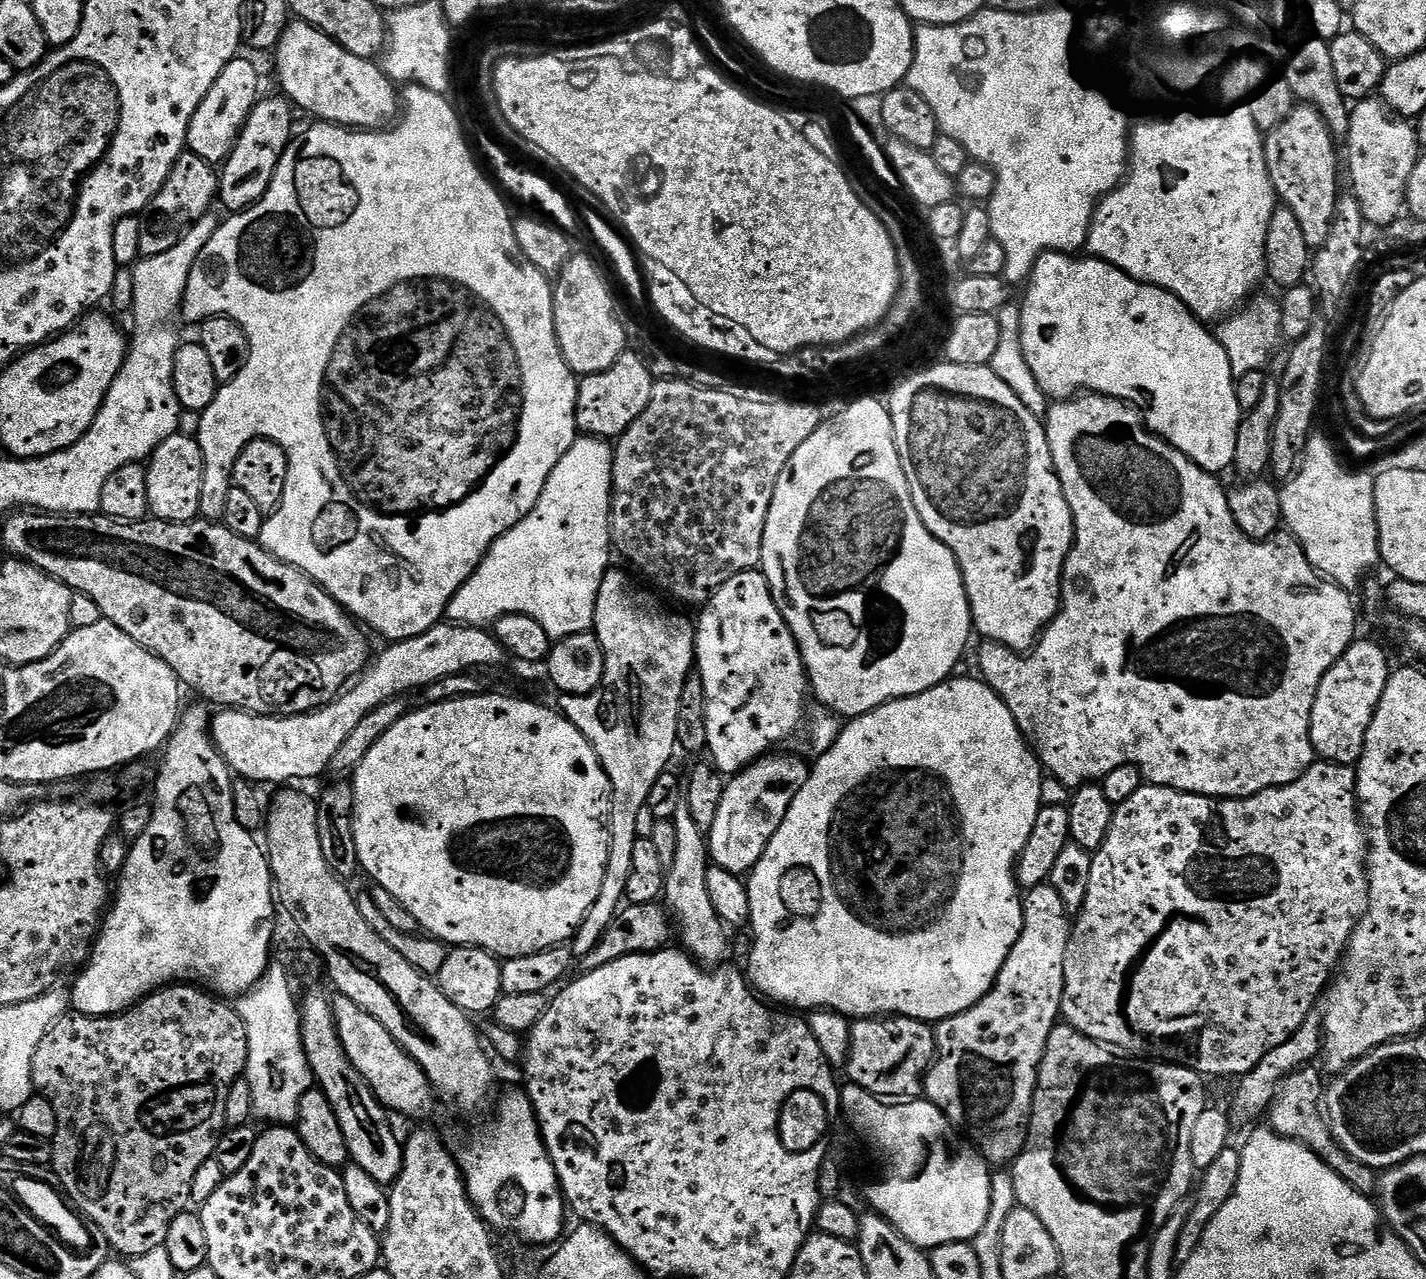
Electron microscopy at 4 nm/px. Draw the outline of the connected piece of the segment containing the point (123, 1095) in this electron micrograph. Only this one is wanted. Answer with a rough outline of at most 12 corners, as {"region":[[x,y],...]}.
{"region":[[186,984],[66,1014],[32,1087],[73,1205],[76,1136],[112,1146],[79,1211],[164,1246],[245,1075],[235,1007]]}

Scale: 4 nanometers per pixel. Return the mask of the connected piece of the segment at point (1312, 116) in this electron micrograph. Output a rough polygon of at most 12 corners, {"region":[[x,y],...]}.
{"region":[[1300,104],[1264,141],[1308,247],[1330,238],[1337,141]]}

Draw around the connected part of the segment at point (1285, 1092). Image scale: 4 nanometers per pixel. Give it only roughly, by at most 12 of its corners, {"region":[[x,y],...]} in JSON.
{"region":[[1321,1069],[1280,1083],[1266,1113],[1279,1136],[1297,1140],[1366,1197],[1377,1169],[1346,1154],[1326,1115]]}

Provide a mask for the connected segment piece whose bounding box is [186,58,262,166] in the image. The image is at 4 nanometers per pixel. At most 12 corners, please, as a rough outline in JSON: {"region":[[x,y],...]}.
{"region":[[231,60],[190,118],[187,151],[223,165],[261,96]]}

